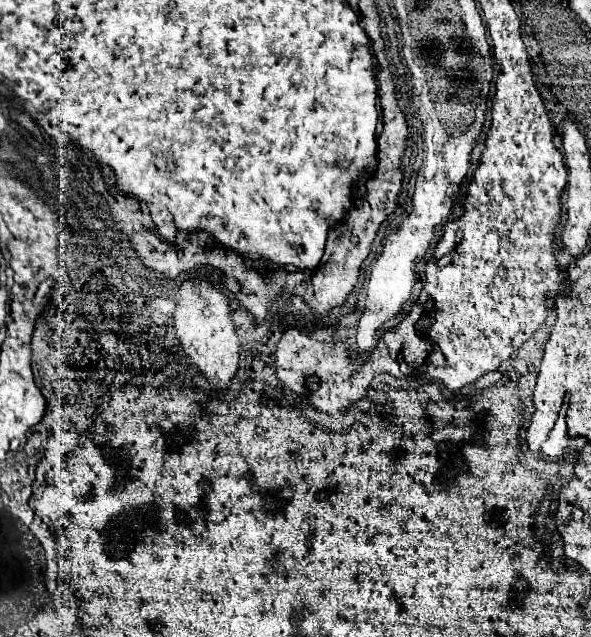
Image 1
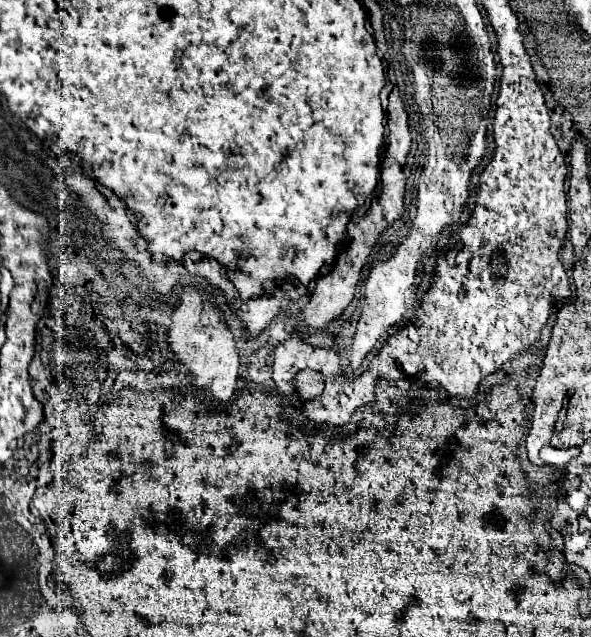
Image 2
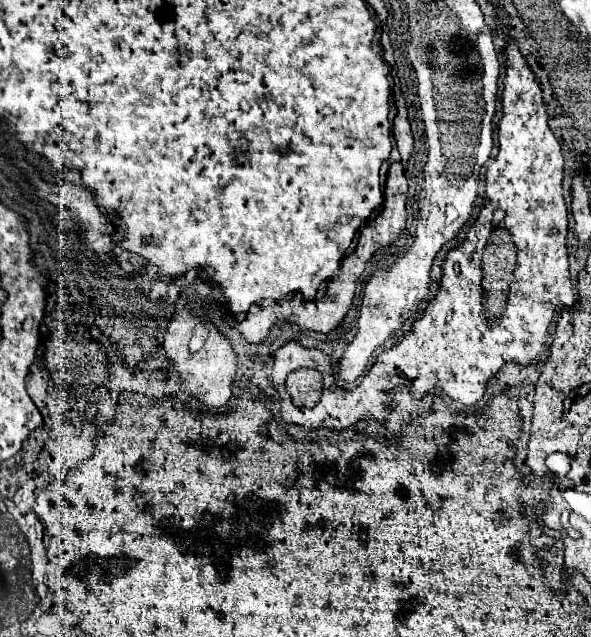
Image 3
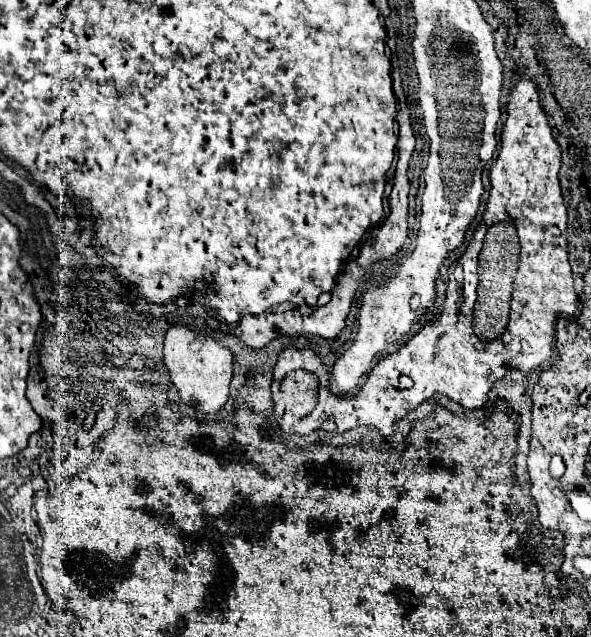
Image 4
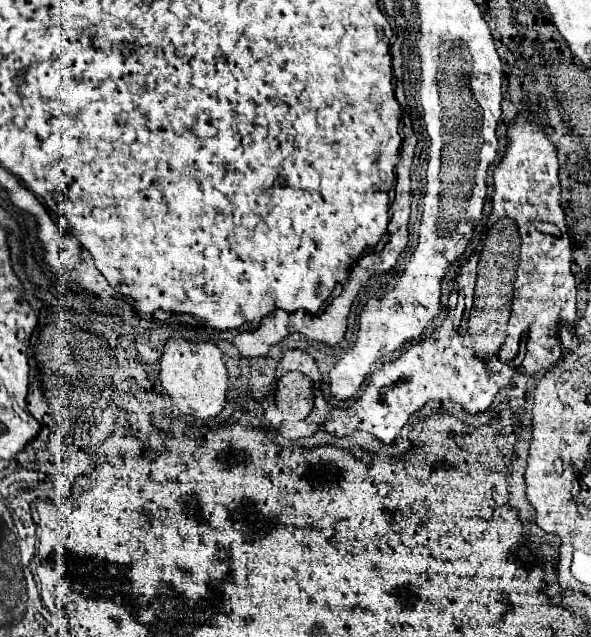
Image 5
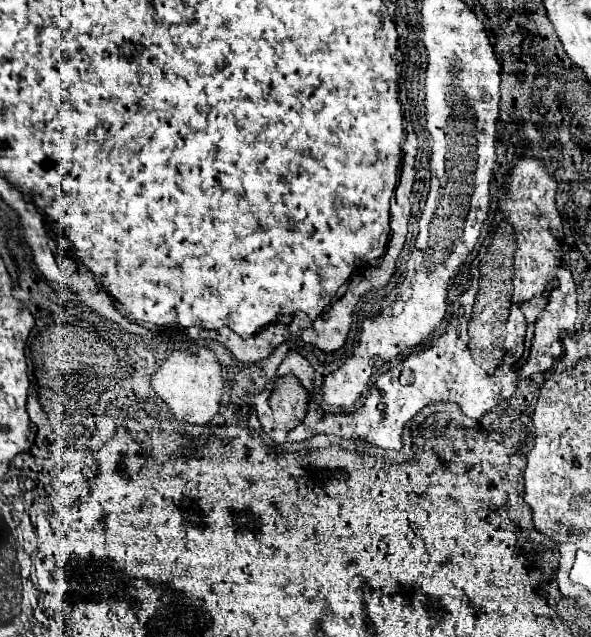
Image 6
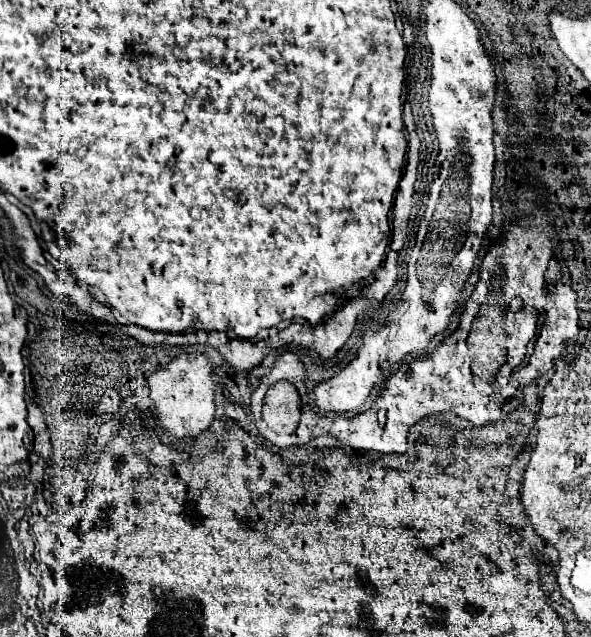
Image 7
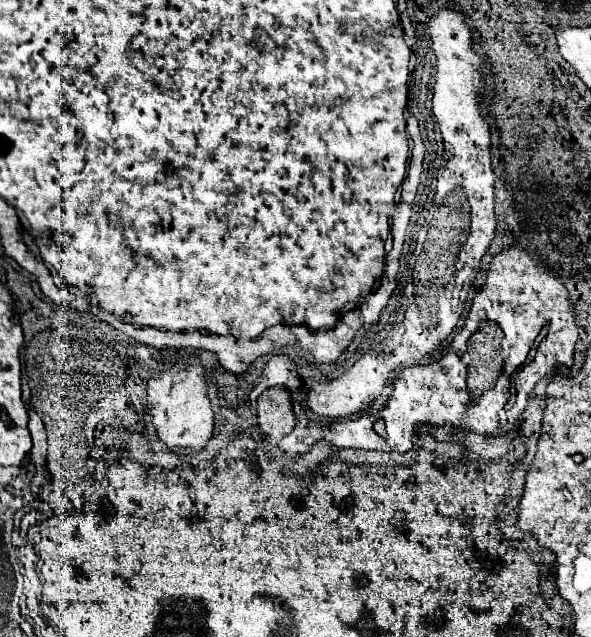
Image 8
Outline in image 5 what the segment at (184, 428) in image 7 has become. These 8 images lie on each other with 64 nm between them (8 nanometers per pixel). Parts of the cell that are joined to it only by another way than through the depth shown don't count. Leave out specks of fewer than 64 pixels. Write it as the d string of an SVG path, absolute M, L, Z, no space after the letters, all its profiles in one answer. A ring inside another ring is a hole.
M178 336L168 338L160 356L158 382L160 382L162 394L172 400L172 404L176 406L176 412L182 416L208 420L212 416L218 416L224 408L226 390L228 390L226 386L228 372L226 372L220 348L216 348L216 344L212 342L198 344Z

